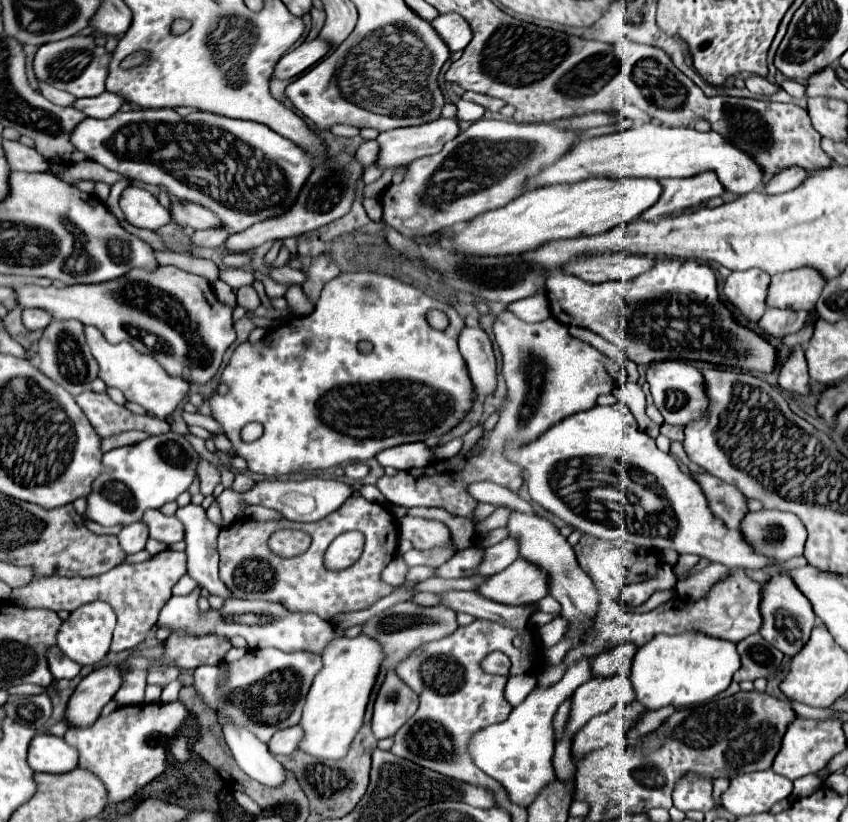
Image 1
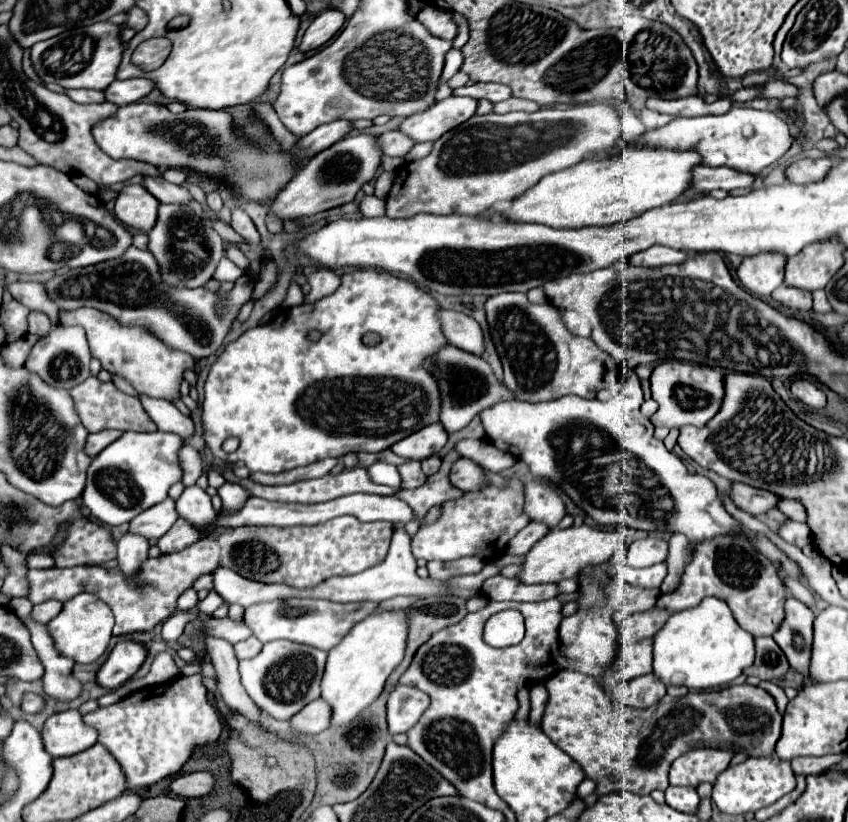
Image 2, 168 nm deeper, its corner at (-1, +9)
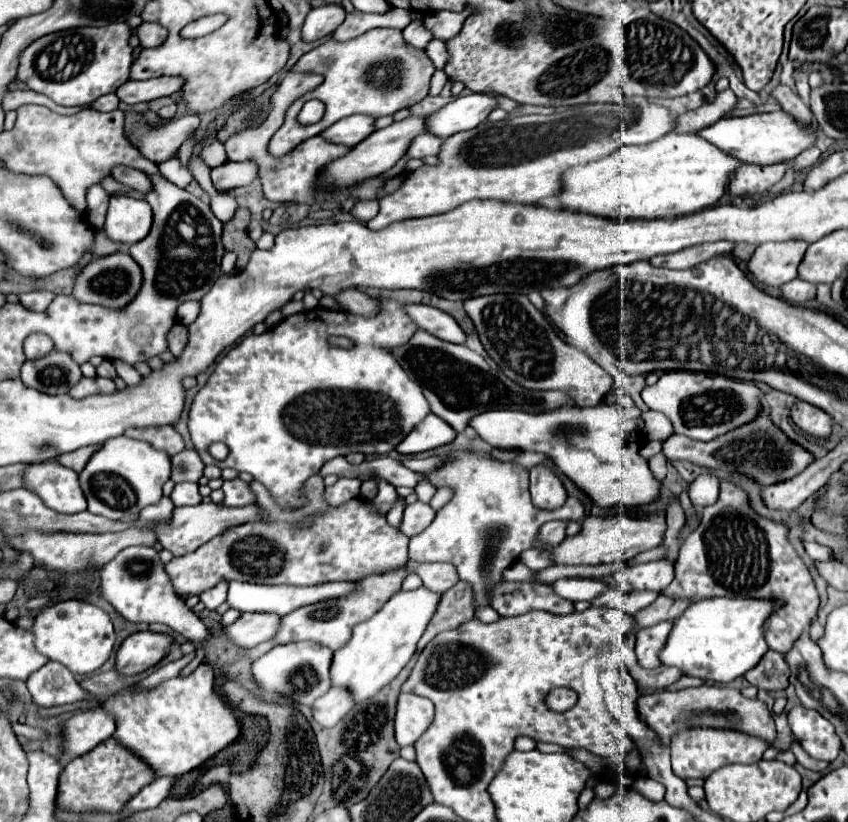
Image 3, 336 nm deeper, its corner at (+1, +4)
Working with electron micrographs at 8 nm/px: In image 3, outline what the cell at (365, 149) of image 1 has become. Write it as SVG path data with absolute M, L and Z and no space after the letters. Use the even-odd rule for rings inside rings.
M423 133L413 141L407 155L417 157L417 159L423 159L423 157L429 157L429 155L439 155L441 145L443 145L443 139L439 139L437 135L431 135L431 133Z

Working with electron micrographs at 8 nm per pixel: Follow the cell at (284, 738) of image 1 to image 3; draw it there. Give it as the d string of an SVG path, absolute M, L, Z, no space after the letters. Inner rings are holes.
M331 687L321 699L315 701L313 705L313 717L323 725L323 727L333 727L337 725L355 701L351 701L351 693L345 687Z

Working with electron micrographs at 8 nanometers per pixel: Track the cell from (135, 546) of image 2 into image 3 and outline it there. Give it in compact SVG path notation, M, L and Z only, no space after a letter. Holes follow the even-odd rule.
M135 545L119 551L99 573L99 593L115 611L131 623L163 623L193 643L207 643L209 629L175 593L175 587L159 559L157 549Z

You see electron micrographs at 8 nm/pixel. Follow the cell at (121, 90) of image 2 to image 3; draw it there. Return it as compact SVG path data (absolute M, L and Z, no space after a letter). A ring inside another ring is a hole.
M159 77L159 79L147 79L147 81L127 81L117 89L117 97L129 105L141 103L141 101L153 101L157 97L179 93L183 87L183 77Z

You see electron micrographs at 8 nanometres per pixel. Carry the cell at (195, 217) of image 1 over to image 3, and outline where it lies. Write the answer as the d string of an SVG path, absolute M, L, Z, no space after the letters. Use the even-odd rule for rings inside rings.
M115 167L115 171L111 171L111 177L131 189L141 191L141 193L151 191L151 181L147 179L147 175L143 171L135 171L131 167Z

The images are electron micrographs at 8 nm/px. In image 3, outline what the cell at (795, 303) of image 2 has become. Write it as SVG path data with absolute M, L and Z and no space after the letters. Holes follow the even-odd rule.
M793 279L793 281L785 283L781 287L781 291L783 291L783 297L787 301L797 303L797 305L803 305L803 303L815 299L815 285L813 283L807 283L803 279Z

